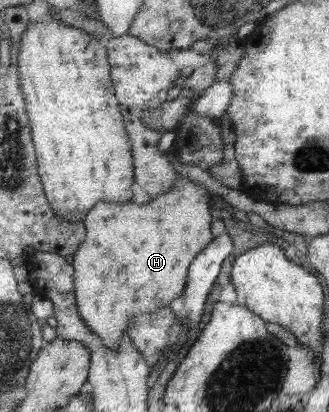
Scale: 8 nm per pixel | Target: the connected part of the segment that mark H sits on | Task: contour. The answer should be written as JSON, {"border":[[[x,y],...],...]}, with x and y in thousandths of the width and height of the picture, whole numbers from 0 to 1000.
{"border":[[[541,427],[535,444],[523,447],[523,456],[511,466],[492,468],[486,478],[468,476],[438,498],[407,498],[401,488],[371,495],[304,490],[255,524],[252,546],[261,551],[261,575],[219,624],[219,643],[231,643],[231,740],[243,740],[243,769],[255,769],[255,779],[267,779],[267,799],[289,808],[319,840],[347,847],[365,835],[365,825],[374,823],[377,813],[386,813],[389,794],[398,794],[398,784],[389,779],[398,779],[401,765],[462,760],[462,755],[480,752],[486,740],[511,743],[520,740],[523,731],[541,733],[568,692],[568,658],[581,633],[620,609],[620,602],[641,592],[647,580],[638,570],[638,536],[644,536],[638,532],[638,483],[644,483],[644,473],[629,459],[614,456],[608,447],[596,449],[593,442],[559,432],[559,427]]]}

